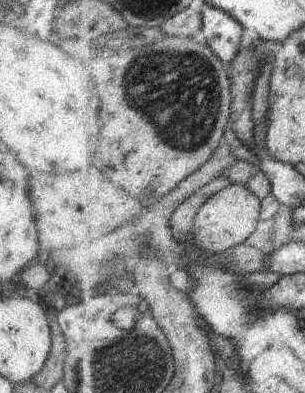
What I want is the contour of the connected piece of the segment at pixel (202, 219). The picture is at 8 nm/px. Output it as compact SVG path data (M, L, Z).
M234 183L215 194L200 208L190 232L190 240L208 253L225 253L246 242L261 220L261 200L246 185Z

